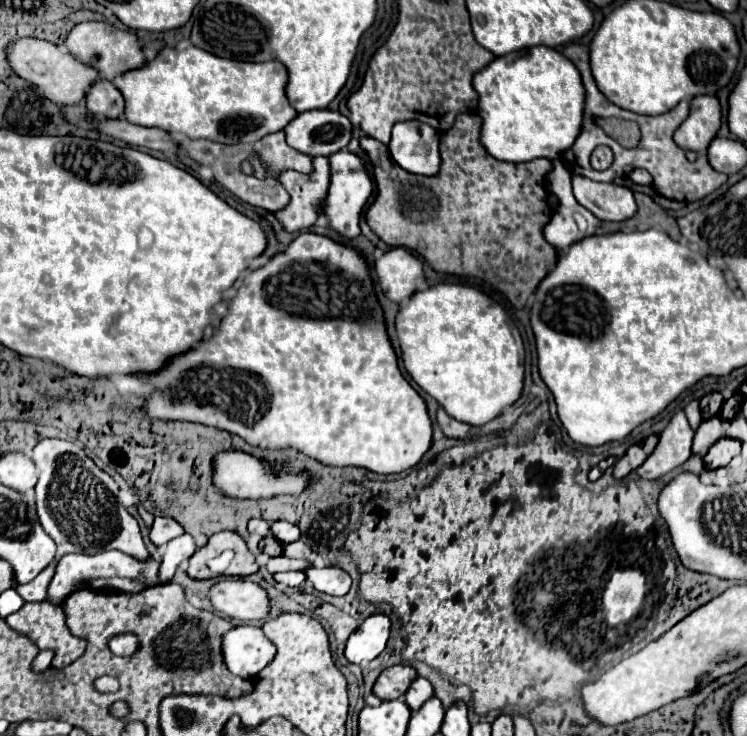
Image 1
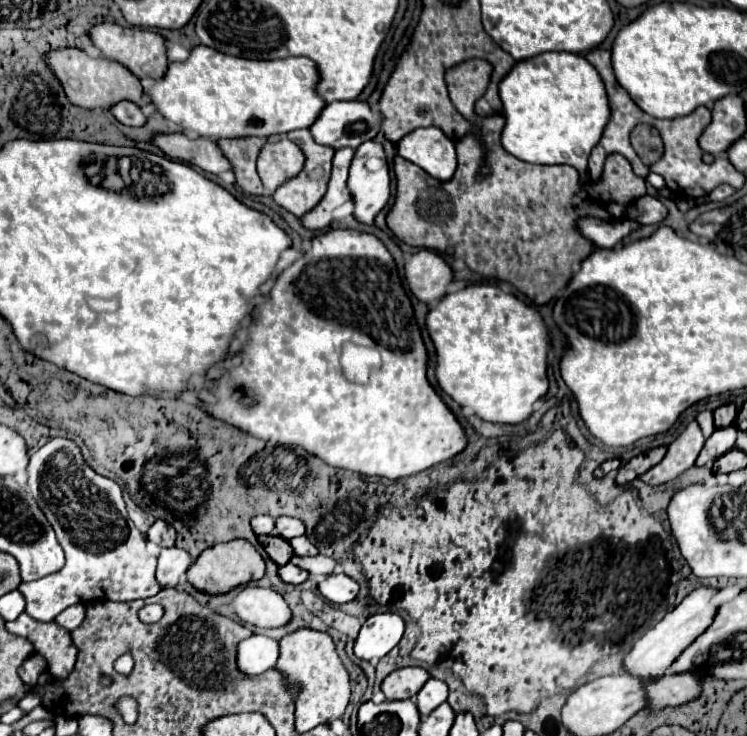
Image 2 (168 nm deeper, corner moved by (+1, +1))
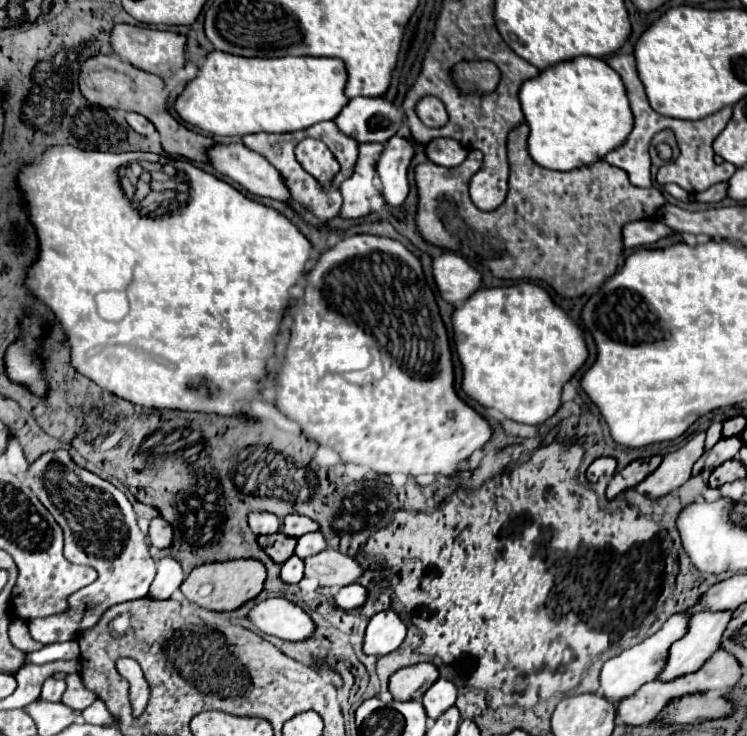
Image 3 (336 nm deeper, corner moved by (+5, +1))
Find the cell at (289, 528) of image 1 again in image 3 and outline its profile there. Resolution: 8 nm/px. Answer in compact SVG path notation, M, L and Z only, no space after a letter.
M292 513L292 515L284 517L284 521L282 521L282 533L296 537L296 539L306 533L314 533L314 531L318 531L318 523L310 521L306 515Z

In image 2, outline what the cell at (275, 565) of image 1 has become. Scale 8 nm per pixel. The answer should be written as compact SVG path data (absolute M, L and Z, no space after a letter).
M316 555L316 557L292 557L290 563L298 565L300 569L306 569L314 575L320 575L320 577L326 577L330 575L334 569L336 569L336 561L326 557L326 555Z

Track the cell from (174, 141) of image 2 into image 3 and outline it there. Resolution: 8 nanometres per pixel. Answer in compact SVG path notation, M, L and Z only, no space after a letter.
M230 143L230 145L218 145L212 147L208 151L210 163L216 171L220 171L222 175L234 179L236 183L244 185L250 193L260 195L260 197L270 197L270 199L278 199L278 201L290 201L290 191L280 175L280 171L270 165L270 161L266 161L264 155L258 155L256 151L250 151L248 147L244 147L242 143Z

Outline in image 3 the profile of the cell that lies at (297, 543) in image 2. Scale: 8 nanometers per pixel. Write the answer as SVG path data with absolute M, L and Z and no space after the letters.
M320 531L316 533L306 533L298 539L298 545L296 545L296 555L300 559L306 559L310 555L316 555L320 551L326 549L326 541L324 541L324 535Z

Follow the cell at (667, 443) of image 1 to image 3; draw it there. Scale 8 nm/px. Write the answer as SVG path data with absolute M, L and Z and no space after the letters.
M696 433L684 447L674 453L668 453L662 459L660 467L636 485L636 491L650 499L660 499L682 487L690 479L692 465L704 453L704 437L704 433Z

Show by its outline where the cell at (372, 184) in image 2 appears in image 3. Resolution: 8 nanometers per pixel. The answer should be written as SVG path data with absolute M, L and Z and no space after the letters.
M396 135L386 143L384 153L376 163L378 177L384 183L384 199L388 205L402 205L410 191L408 169L416 155L416 145L412 139Z

